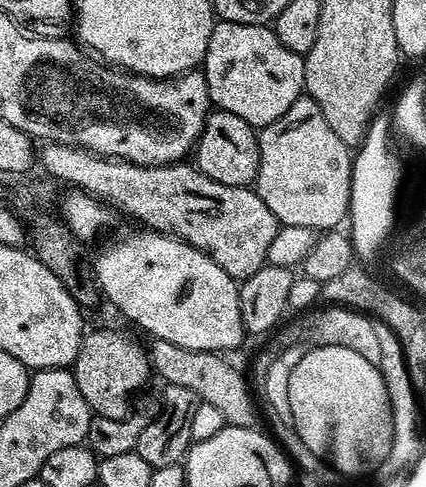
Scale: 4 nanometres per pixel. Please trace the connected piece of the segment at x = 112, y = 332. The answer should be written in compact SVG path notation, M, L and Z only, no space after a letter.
M97 329L94 333L86 332L81 339L79 355L73 361L71 372L75 383L79 383L79 395L87 399L89 408L94 414L107 419L123 419L130 416L129 400L148 383L151 378L149 354L144 348L140 349L131 338L117 329Z

